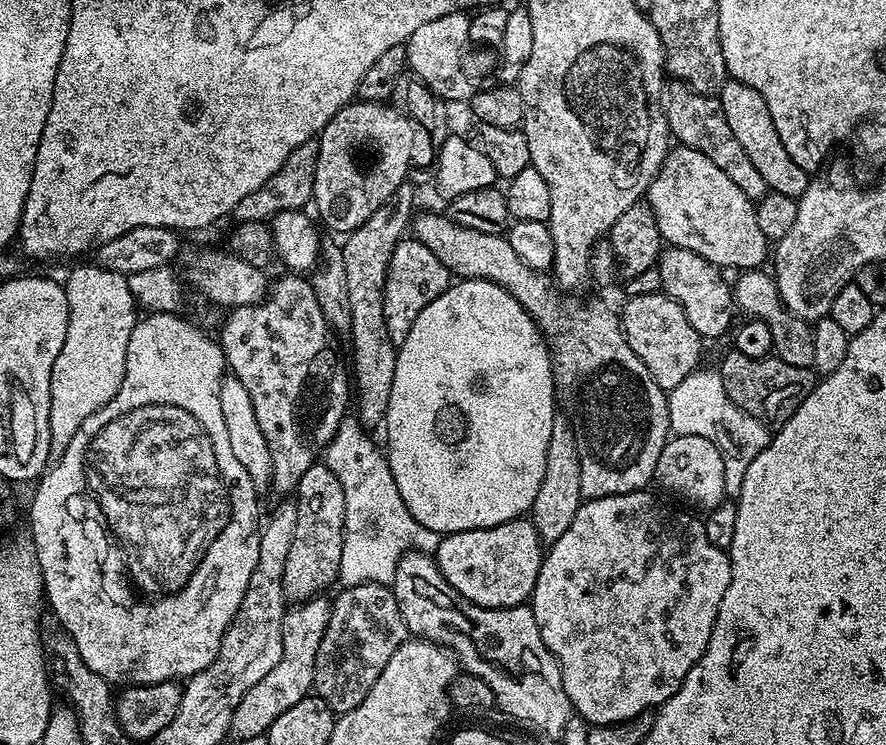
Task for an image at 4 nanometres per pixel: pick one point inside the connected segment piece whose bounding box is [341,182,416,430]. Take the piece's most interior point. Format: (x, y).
(367, 250)

